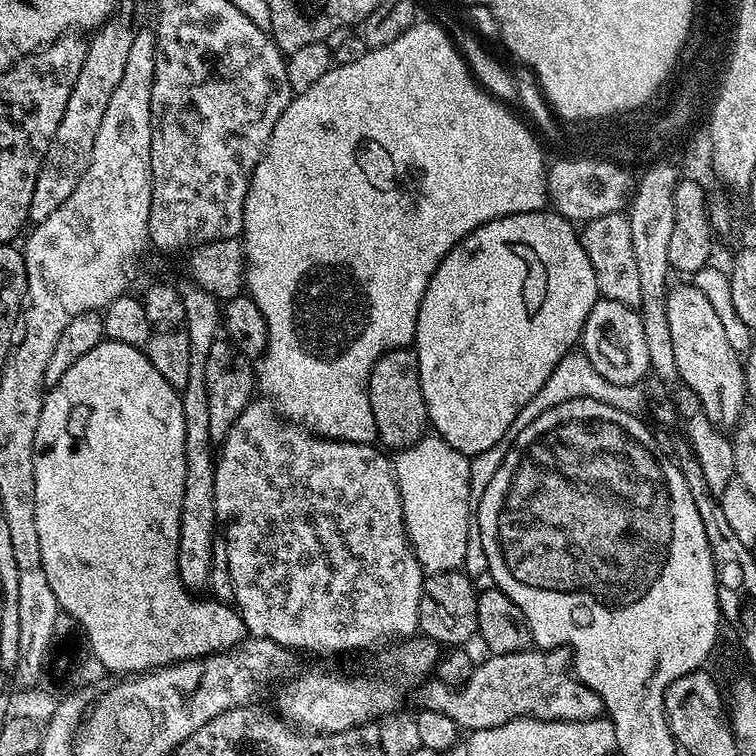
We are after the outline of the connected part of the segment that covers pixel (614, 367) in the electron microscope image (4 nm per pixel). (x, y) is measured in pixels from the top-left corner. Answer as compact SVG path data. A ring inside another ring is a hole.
M597 300L594 310L590 310L590 318L586 318L584 323L582 351L594 370L598 370L602 378L610 378L610 382L640 384L643 376L649 375L651 362L641 313L622 302Z

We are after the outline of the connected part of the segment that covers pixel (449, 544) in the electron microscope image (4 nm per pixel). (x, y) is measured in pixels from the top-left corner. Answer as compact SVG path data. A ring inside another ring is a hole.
M435 434L425 435L414 446L399 449L392 460L392 469L396 471L398 490L402 498L402 514L408 541L412 544L412 553L418 558L425 573L454 572L463 569L468 541L468 524L474 518L474 509L470 506L470 466L469 457L463 456L454 446Z

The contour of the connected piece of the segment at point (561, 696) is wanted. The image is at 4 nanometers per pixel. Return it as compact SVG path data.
M567 647L547 650L529 650L514 654L495 654L487 657L473 667L470 678L460 688L448 688L446 682L428 678L416 692L416 700L423 710L438 710L438 714L447 714L461 730L469 733L486 730L494 726L502 726L511 720L519 720L522 716L531 716L534 720L599 720L605 715L602 698L590 690L576 677L572 666L572 653Z

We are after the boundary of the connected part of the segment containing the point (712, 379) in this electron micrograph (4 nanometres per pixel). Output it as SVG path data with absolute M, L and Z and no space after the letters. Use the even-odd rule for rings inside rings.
M692 282L680 284L677 288L676 285L669 287L666 300L666 317L670 324L671 341L674 344L677 374L683 387L698 396L702 415L710 418L714 427L721 430L731 430L738 422L738 418L746 406L745 365L742 363L741 353L736 352L734 346L730 346L730 341L726 339L726 330L722 327L722 318L718 318L714 306L710 306L706 296Z

